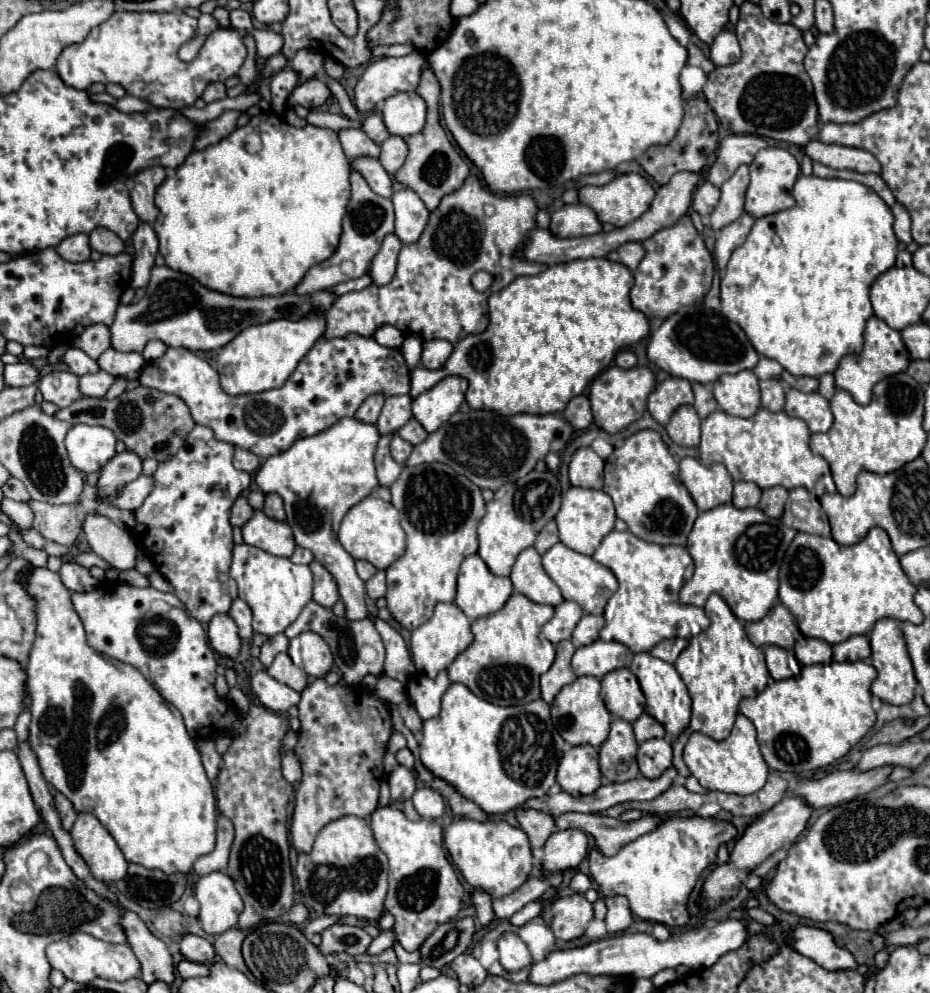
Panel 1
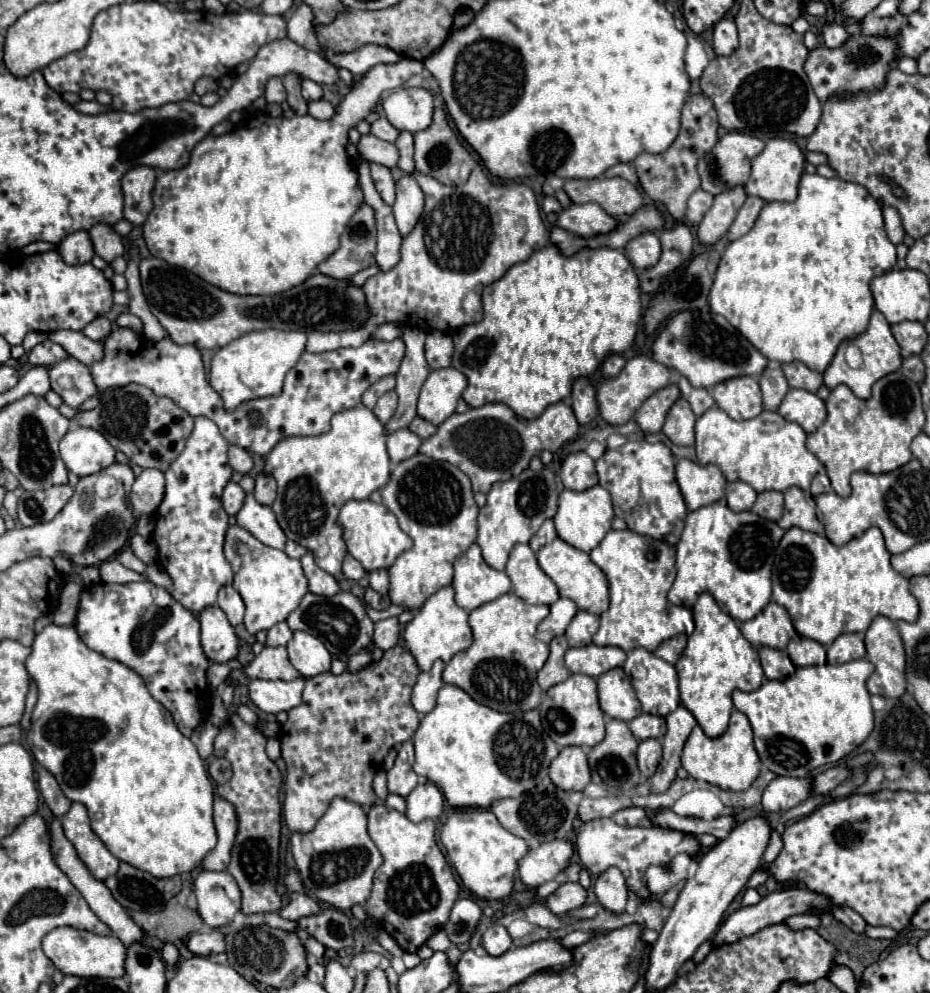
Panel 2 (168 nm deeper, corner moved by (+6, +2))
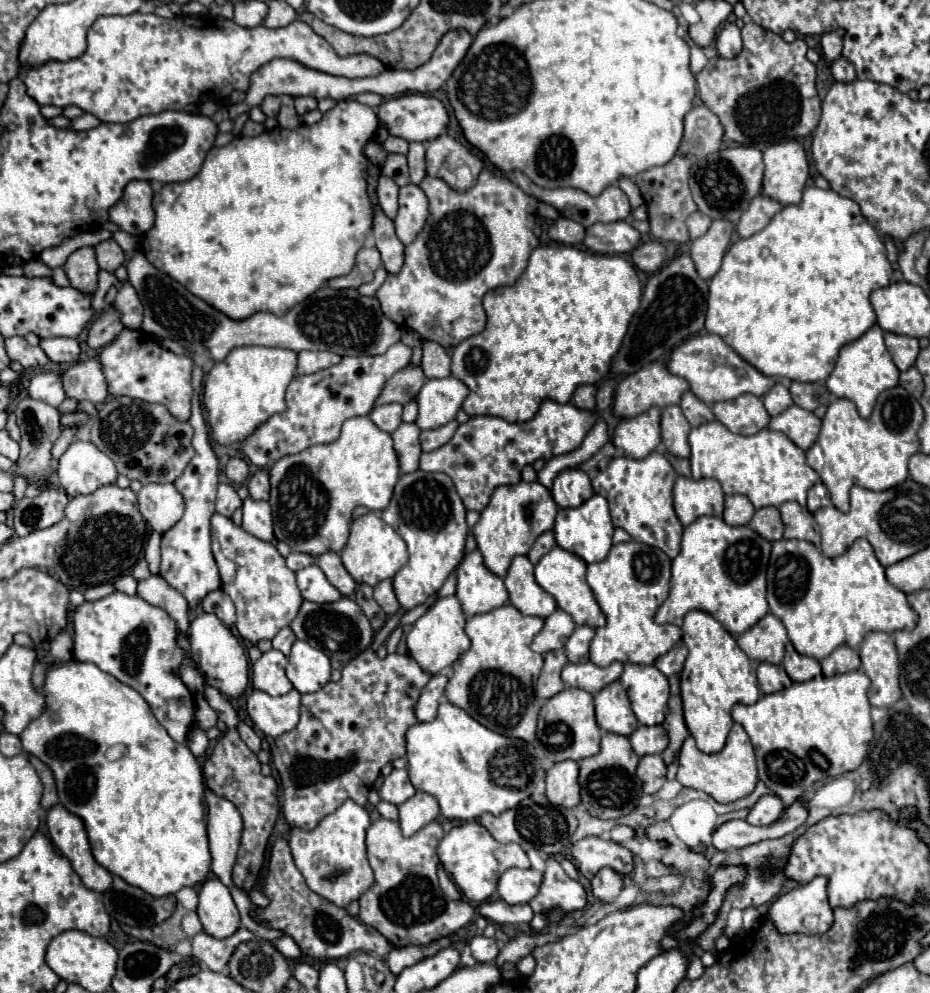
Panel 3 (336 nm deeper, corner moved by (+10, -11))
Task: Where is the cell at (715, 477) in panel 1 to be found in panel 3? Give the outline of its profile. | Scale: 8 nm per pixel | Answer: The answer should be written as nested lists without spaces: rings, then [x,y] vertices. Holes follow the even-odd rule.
[[[679,476],[673,486],[675,512],[683,526],[689,526],[699,516],[723,514],[723,490],[717,480],[693,480]]]

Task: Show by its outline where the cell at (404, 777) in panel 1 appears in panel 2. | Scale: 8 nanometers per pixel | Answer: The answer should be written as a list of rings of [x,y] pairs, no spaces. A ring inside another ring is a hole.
[[[407,741],[403,743],[393,769],[387,771],[387,783],[389,783],[389,791],[401,797],[407,797],[413,787],[417,785],[417,775],[413,771],[413,743]]]

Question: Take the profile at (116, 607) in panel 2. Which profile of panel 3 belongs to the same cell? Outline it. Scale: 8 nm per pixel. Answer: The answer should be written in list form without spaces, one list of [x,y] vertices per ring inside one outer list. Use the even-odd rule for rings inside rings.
[[[113,592],[101,600],[85,602],[73,614],[73,658],[93,662],[119,682],[135,688],[151,706],[153,716],[169,732],[175,742],[185,742],[195,718],[195,702],[191,690],[177,672],[191,654],[179,646],[179,630],[175,620],[163,610],[139,596]]]

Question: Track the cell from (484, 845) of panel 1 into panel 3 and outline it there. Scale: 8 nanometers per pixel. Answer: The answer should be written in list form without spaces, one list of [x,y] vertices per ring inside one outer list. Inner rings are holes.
[[[477,820],[451,828],[451,832],[445,834],[445,838],[439,842],[437,856],[439,856],[445,872],[451,874],[451,878],[457,884],[457,888],[461,890],[461,894],[469,902],[477,902],[477,904],[489,900],[495,894],[497,880],[507,868],[513,868],[513,866],[529,868],[527,854],[523,852],[523,848],[519,844],[499,844],[489,834],[489,830]]]

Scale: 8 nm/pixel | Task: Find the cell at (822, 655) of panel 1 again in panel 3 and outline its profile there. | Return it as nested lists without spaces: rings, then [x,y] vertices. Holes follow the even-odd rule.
[[[791,644],[787,646],[785,658],[783,658],[783,668],[785,668],[785,672],[789,674],[789,678],[793,682],[805,682],[805,680],[821,676],[819,660],[795,652],[795,648]]]

